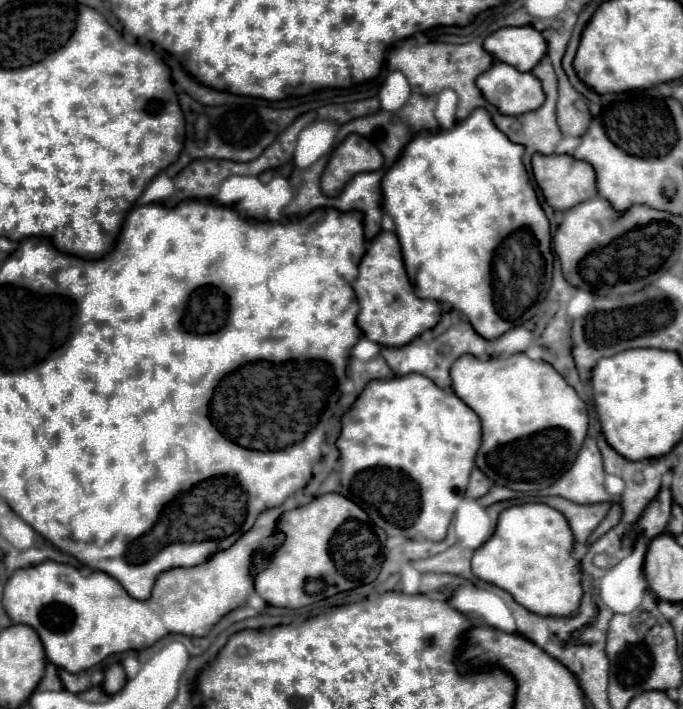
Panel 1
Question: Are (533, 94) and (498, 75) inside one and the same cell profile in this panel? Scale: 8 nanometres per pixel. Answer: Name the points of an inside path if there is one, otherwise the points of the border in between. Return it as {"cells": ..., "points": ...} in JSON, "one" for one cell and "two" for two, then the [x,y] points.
{"cells":"one","points":[[520,87],[510,78]]}

